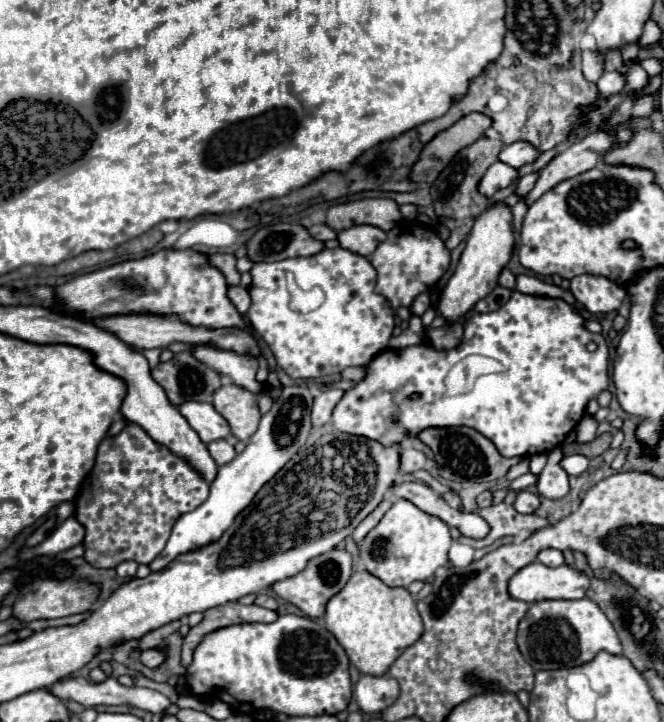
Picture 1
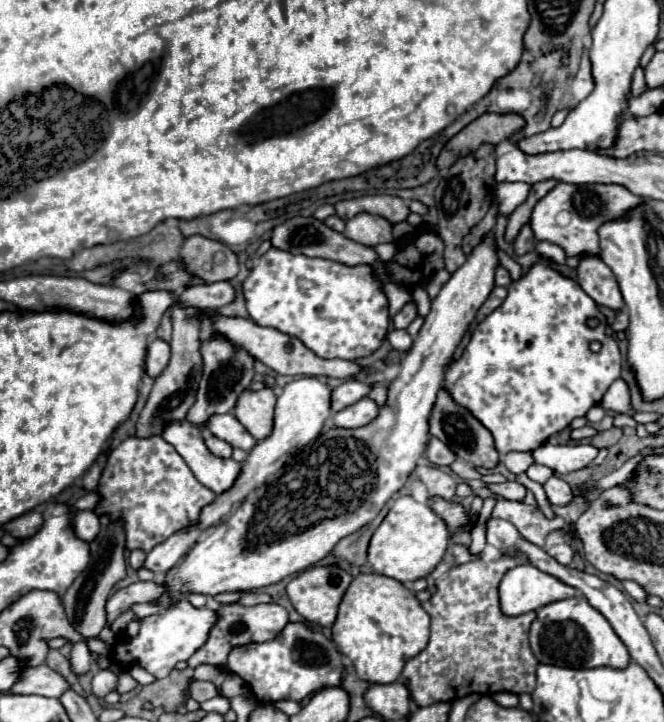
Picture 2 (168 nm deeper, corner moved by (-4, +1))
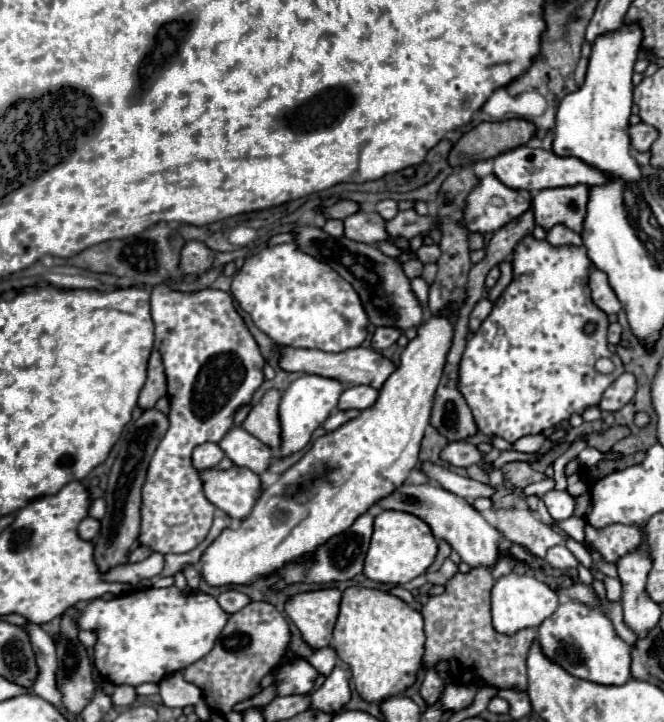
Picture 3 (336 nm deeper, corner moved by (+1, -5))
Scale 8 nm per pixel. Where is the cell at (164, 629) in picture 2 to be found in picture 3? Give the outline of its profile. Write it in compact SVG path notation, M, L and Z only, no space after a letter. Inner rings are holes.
M168 587L168 589L146 589L146 591L136 591L136 593L130 593L126 597L116 597L112 601L104 601L104 599L96 599L92 601L84 611L82 611L82 617L78 619L78 627L80 629L94 629L98 633L98 641L94 645L94 665L96 669L104 675L104 679L108 679L110 683L114 685L140 685L140 683L160 683L164 677L176 673L176 671L182 671L186 669L188 665L192 665L194 661L202 659L212 647L214 647L214 641L218 639L218 633L224 629L228 621L228 615L222 611L222 607L218 605L218 601L212 597L212 595L206 595L206 593L186 593L186 591L180 591L176 587Z

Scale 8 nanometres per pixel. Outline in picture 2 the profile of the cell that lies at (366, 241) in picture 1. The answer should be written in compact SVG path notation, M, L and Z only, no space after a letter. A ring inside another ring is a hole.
M359 213L353 219L347 221L345 227L345 235L357 243L375 247L379 243L389 243L393 241L391 235L391 223L379 215L371 215L371 213Z

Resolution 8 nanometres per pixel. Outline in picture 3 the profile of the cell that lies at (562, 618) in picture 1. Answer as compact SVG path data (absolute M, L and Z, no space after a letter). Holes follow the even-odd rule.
M578 601L562 603L548 619L540 623L538 645L550 661L574 677L602 685L622 685L630 679L630 645L616 635L612 621L600 609Z

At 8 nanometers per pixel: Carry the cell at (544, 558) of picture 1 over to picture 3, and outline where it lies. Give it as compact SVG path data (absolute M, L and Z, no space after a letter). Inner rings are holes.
M556 545L552 549L548 549L548 555L546 555L546 561L554 567L554 569L570 569L570 567L576 567L578 565L578 559L566 549L566 545Z

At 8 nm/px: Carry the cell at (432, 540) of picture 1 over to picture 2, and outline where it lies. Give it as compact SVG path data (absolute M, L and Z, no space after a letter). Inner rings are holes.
M399 497L389 509L383 523L371 537L369 543L369 565L375 573L393 577L401 583L427 577L443 559L449 543L449 529L445 521L423 503L411 497Z

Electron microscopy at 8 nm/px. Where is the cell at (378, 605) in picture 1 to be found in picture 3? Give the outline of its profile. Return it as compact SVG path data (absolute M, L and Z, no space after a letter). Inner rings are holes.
M348 587L342 593L340 615L330 645L336 649L338 659L348 663L354 687L364 701L380 703L386 697L402 695L416 681L424 641L422 615L400 597L368 587Z

